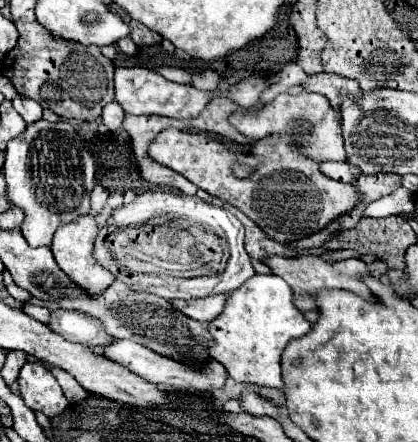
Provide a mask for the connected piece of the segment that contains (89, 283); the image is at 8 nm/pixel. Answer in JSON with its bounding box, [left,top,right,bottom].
[51,215,113,295]

